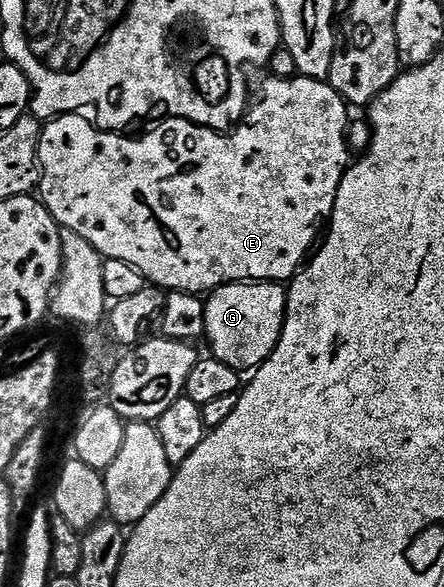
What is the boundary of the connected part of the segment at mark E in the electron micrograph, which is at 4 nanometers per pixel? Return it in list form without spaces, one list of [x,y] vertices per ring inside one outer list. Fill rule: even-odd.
[[[293,75],[290,81],[267,82],[265,98],[254,105],[252,102],[243,120],[228,135],[192,123],[161,123],[154,133],[149,133],[146,137],[125,137],[129,135],[106,131],[94,124],[90,118],[89,122],[85,118],[88,116],[81,113],[64,113],[61,117],[44,122],[41,130],[41,142],[37,148],[37,160],[41,171],[39,197],[62,230],[83,235],[83,239],[87,239],[87,243],[91,243],[91,247],[95,247],[95,251],[99,251],[106,259],[123,259],[123,263],[131,263],[131,267],[139,270],[150,286],[162,291],[209,295],[222,285],[237,282],[288,283],[297,276],[306,264],[311,250],[318,244],[317,224],[320,221],[328,222],[332,218],[339,183],[351,161],[351,148],[347,136],[351,124],[349,112],[350,106],[331,88],[328,80],[317,81],[314,77]]]

